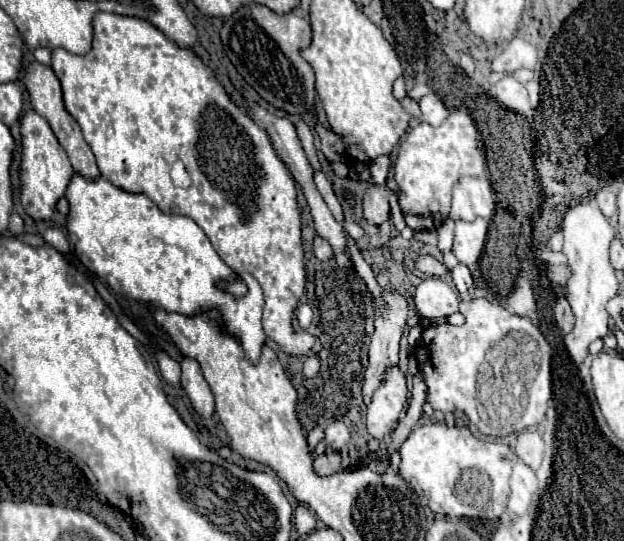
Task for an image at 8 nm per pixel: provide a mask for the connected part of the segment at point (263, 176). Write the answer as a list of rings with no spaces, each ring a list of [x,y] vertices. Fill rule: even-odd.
[[[97,13],[93,19],[93,49],[87,55],[71,55],[65,49],[55,49],[53,51],[53,71],[57,75],[57,79],[61,81],[61,89],[63,89],[63,103],[67,113],[79,123],[83,137],[87,141],[87,145],[91,147],[91,151],[95,153],[97,159],[97,167],[101,171],[101,177],[105,177],[107,181],[111,181],[113,185],[131,191],[131,193],[143,193],[147,195],[163,213],[173,213],[173,215],[187,215],[191,217],[209,237],[211,245],[215,247],[215,251],[219,253],[219,257],[235,271],[239,273],[251,273],[265,295],[265,307],[263,307],[263,329],[267,333],[269,339],[273,339],[281,351],[289,353],[289,355],[303,355],[309,353],[315,345],[315,337],[307,331],[295,329],[293,327],[293,317],[295,317],[295,307],[299,303],[299,299],[305,293],[305,265],[303,265],[303,245],[301,245],[301,219],[299,219],[299,207],[297,207],[297,191],[295,191],[295,183],[293,177],[289,173],[289,169],[285,167],[285,163],[277,157],[275,149],[271,147],[271,141],[267,137],[267,133],[257,127],[253,123],[253,119],[227,95],[225,87],[215,79],[215,73],[203,65],[203,61],[193,55],[189,49],[181,49],[177,47],[173,41],[169,41],[159,29],[155,29],[151,23],[143,21],[143,19],[135,19],[135,17],[121,17],[121,15],[113,15],[113,13]],[[181,159],[187,167],[187,173],[191,175],[191,187],[189,189],[179,189],[171,183],[169,171],[171,165]]]

